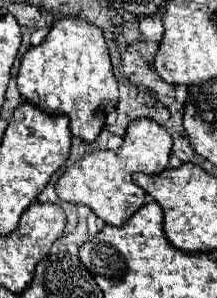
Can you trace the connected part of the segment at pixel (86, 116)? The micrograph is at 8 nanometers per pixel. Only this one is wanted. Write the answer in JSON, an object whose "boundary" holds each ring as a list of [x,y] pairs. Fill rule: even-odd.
{"boundary":[[[82,19],[56,21],[48,37],[38,47],[30,47],[24,53],[20,61],[20,69],[18,69],[18,91],[34,107],[50,115],[66,115],[70,119],[72,137],[92,143],[102,131],[108,111],[114,111],[118,103],[118,81],[112,73],[112,63],[110,63],[110,55],[108,55],[102,31]]]}

